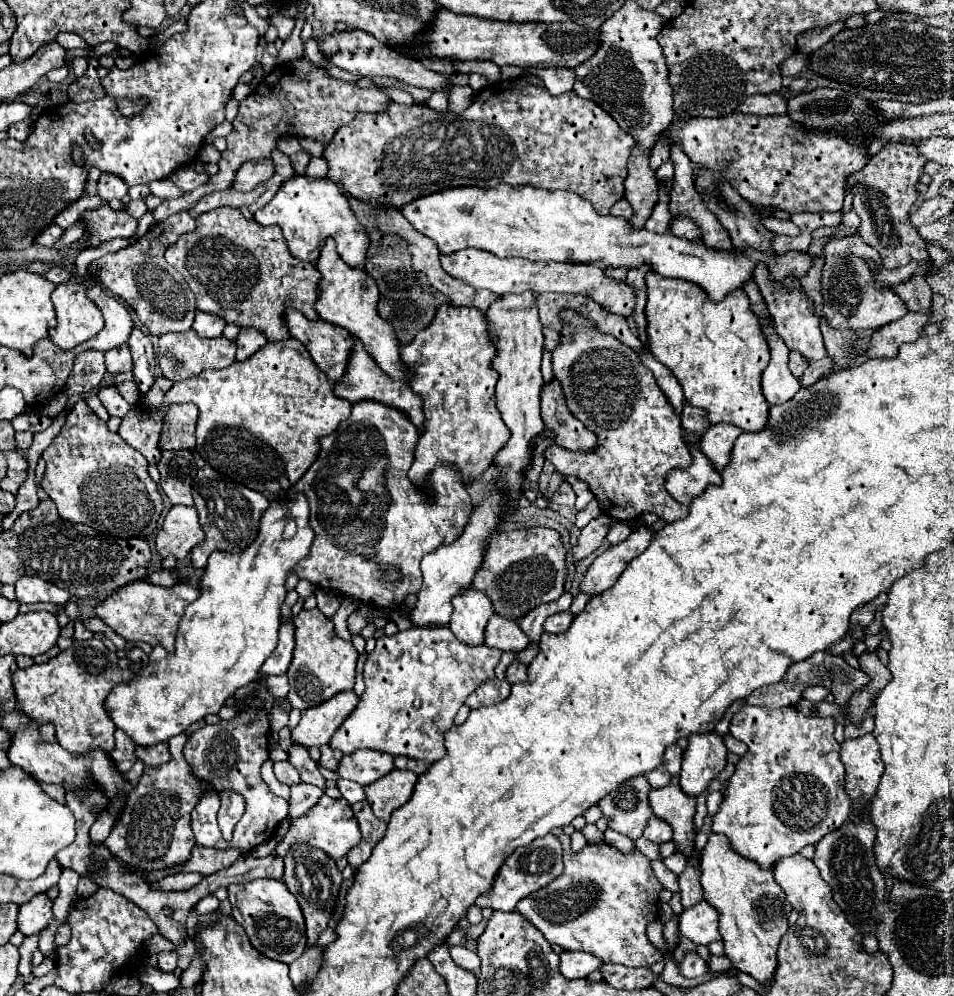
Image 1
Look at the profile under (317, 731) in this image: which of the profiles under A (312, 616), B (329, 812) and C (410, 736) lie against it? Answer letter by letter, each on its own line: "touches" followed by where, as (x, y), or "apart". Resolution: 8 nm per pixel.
A: touches (327, 699)
B: apart
C: touches (343, 721)

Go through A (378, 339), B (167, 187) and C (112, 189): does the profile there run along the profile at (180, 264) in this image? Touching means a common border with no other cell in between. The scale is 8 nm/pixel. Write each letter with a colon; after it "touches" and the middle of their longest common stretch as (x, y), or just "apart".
A: touches (318, 291)
B: apart
C: apart

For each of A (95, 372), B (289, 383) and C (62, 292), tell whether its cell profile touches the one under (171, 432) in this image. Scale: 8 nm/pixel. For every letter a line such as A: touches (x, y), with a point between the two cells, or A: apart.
A: apart
B: touches (196, 420)
C: apart

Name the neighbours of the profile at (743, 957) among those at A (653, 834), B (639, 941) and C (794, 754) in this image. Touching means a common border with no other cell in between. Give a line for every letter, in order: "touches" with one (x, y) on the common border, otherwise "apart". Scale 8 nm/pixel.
A: apart
B: apart
C: touches (739, 853)

